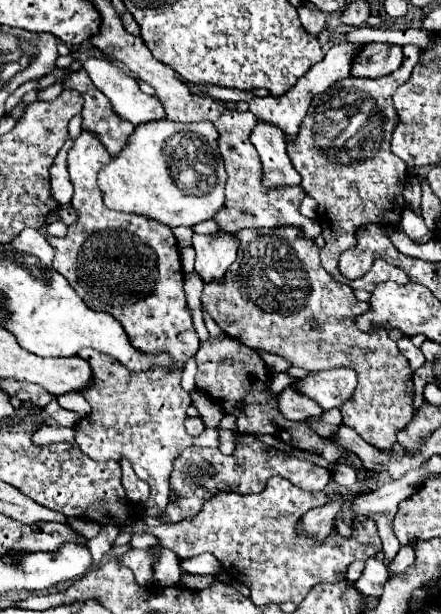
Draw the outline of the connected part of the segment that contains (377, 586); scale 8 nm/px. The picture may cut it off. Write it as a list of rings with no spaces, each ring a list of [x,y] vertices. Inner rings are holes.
[[[369,557],[363,575],[357,579],[355,587],[359,587],[359,591],[363,591],[365,595],[377,595],[381,597],[383,593],[383,585],[387,583],[389,575],[387,575],[387,565],[383,561],[379,561],[377,557]]]

